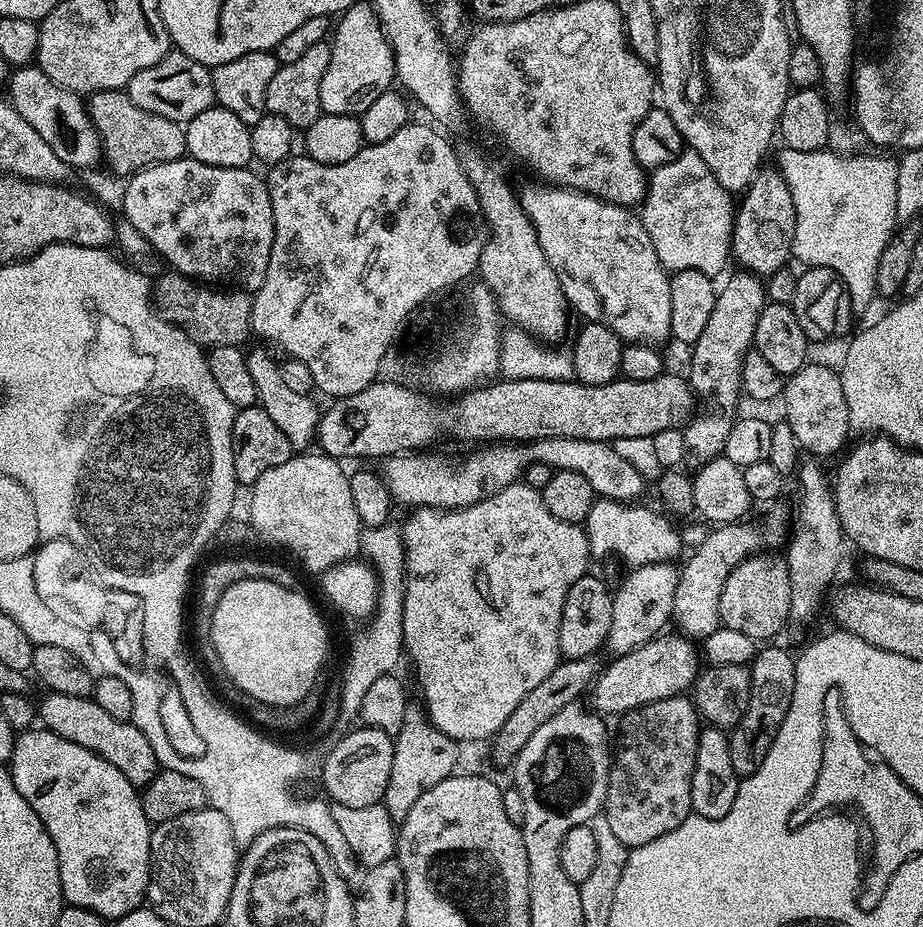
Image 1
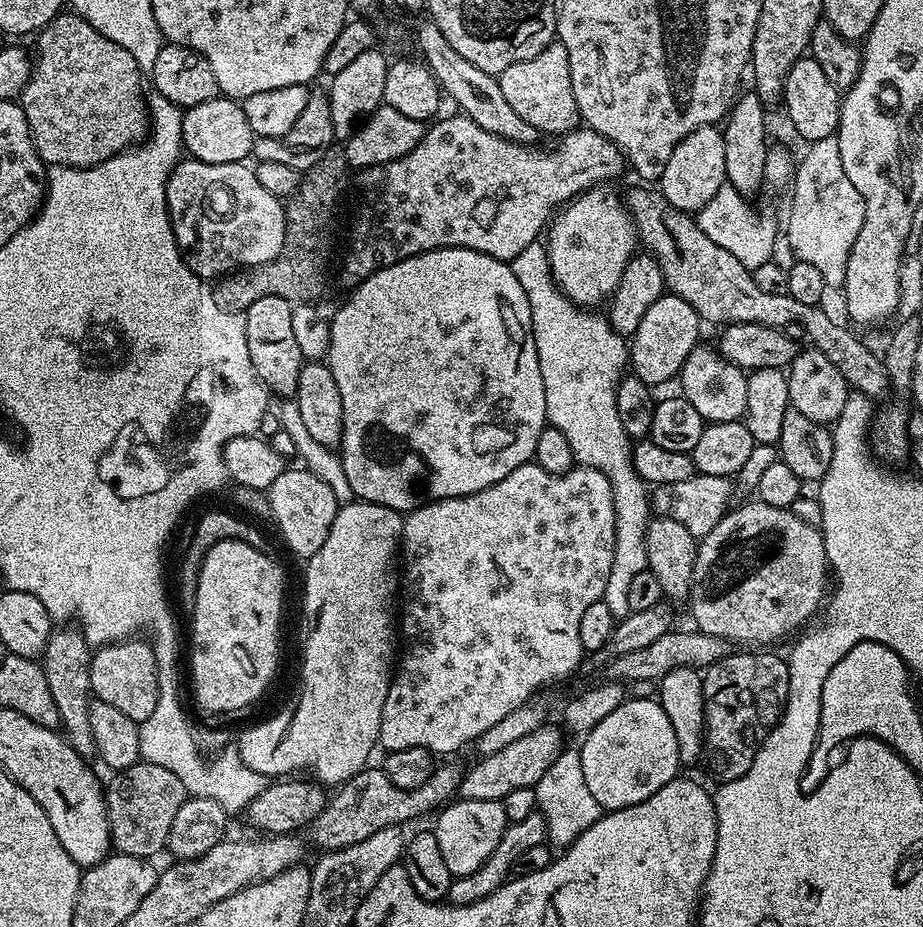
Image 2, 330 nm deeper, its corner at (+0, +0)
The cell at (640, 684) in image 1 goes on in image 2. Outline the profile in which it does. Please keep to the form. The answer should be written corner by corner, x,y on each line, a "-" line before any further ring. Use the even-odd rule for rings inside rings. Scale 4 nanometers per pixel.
546,722
538,730
534,730
534,734
526,734
526,738
518,738
518,742
510,742
510,746
502,746
502,750
498,750
498,754
480,756
477,764
469,772
467,769
463,773
458,793
459,799
502,802
506,798
506,794
510,794
514,790
535,788
539,779
542,778
543,772
554,765
554,760
566,748
565,733
559,727
557,728
552,725
552,722

